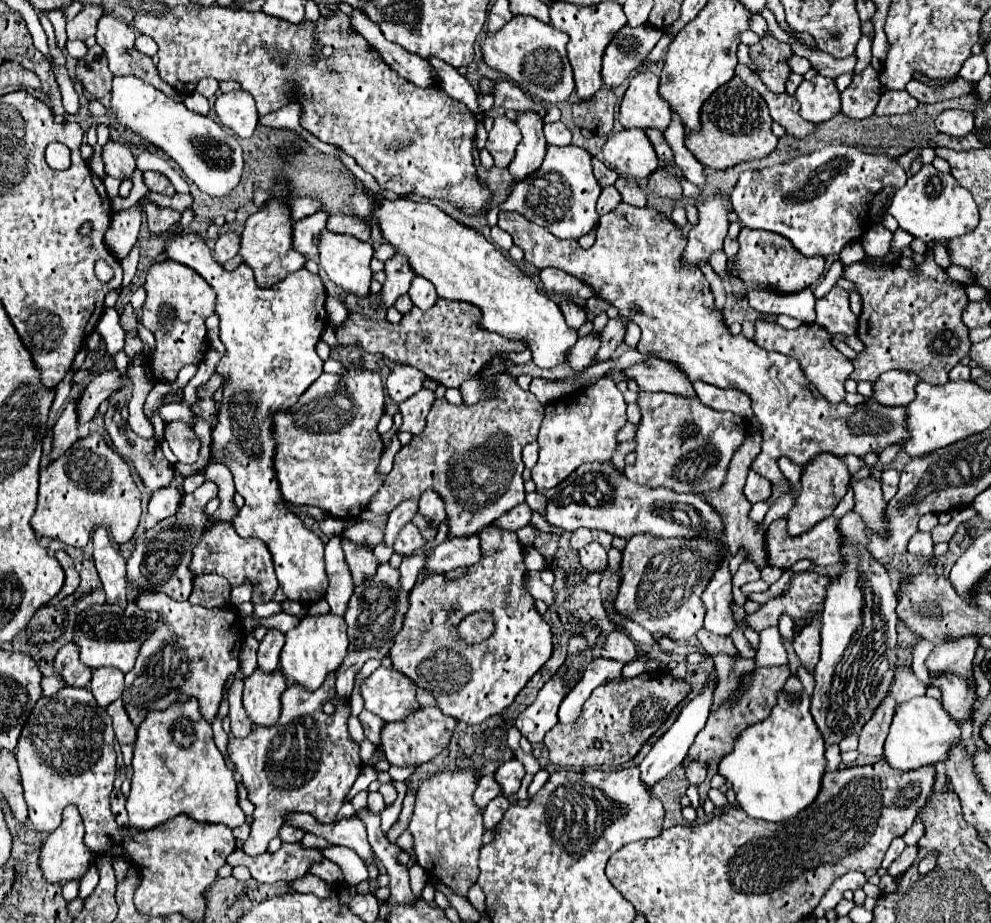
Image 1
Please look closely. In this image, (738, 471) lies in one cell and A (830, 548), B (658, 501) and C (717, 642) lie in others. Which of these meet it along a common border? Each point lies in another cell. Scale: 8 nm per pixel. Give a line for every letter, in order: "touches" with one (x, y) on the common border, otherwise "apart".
A: touches (765, 547)
B: touches (717, 514)
C: apart

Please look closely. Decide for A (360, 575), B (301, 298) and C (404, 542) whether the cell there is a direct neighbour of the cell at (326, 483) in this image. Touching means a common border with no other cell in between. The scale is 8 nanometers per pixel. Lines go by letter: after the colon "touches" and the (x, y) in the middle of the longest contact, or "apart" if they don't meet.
A: apart
B: touches (274, 437)
C: apart

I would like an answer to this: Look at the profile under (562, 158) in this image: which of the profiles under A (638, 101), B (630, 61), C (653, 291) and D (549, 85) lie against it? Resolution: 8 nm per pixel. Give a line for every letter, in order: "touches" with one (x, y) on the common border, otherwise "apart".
A: apart
B: apart
C: touches (538, 225)
D: apart

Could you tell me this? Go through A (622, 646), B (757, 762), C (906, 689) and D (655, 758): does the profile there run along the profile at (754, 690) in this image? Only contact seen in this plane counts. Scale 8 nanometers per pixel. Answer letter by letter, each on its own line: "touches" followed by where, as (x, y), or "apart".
A: apart
B: touches (759, 721)
C: apart
D: touches (696, 736)

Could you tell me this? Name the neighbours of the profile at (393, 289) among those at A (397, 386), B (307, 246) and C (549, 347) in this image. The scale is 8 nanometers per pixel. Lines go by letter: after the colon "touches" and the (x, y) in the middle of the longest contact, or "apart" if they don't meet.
A: apart
B: apart
C: touches (409, 263)

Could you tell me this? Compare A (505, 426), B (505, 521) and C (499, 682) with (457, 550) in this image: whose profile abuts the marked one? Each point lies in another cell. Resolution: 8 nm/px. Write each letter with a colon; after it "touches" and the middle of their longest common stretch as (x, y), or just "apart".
A: touches (462, 537)
B: apart
C: touches (480, 552)

